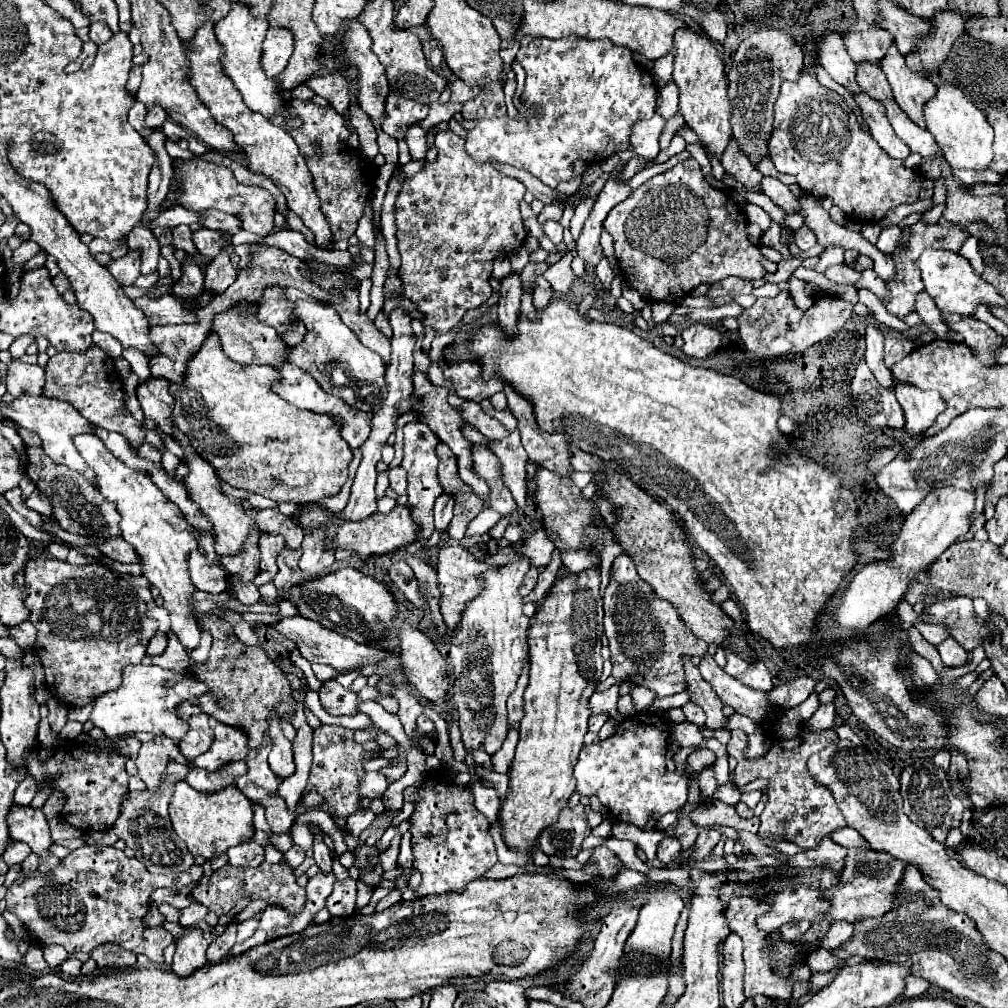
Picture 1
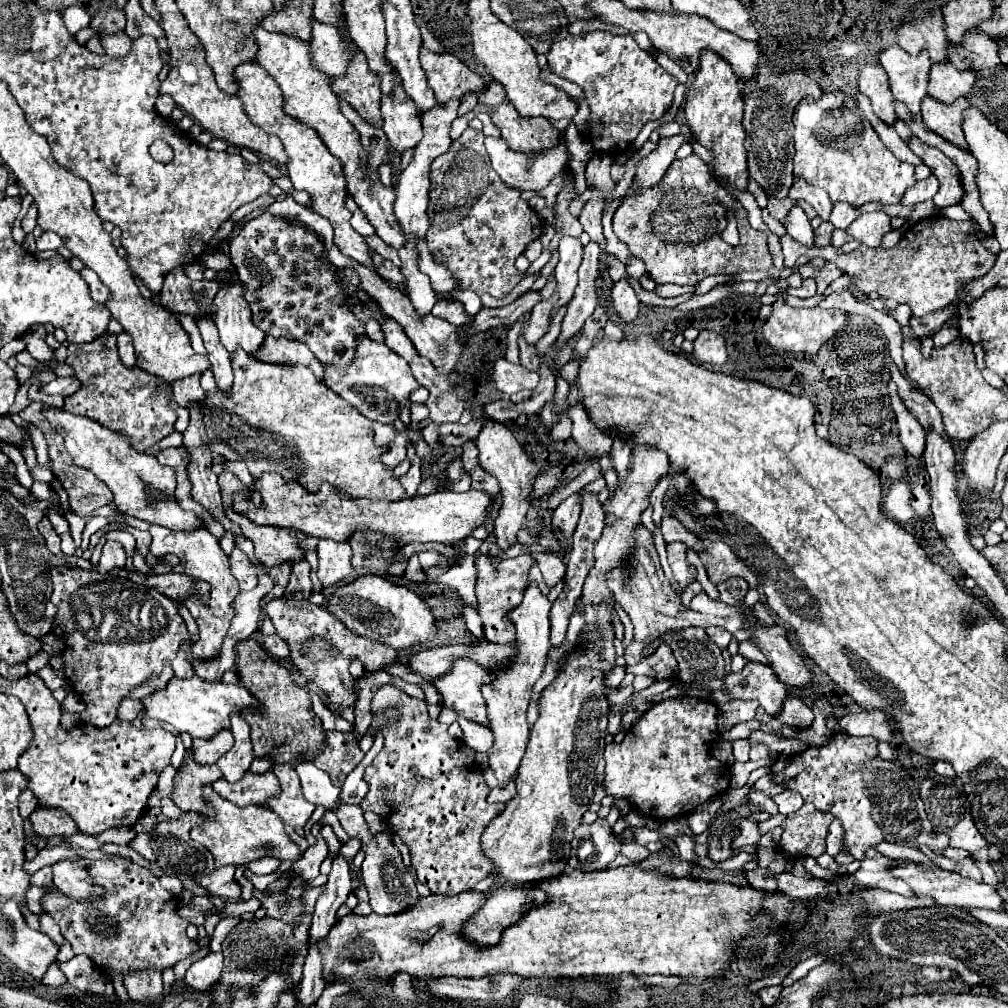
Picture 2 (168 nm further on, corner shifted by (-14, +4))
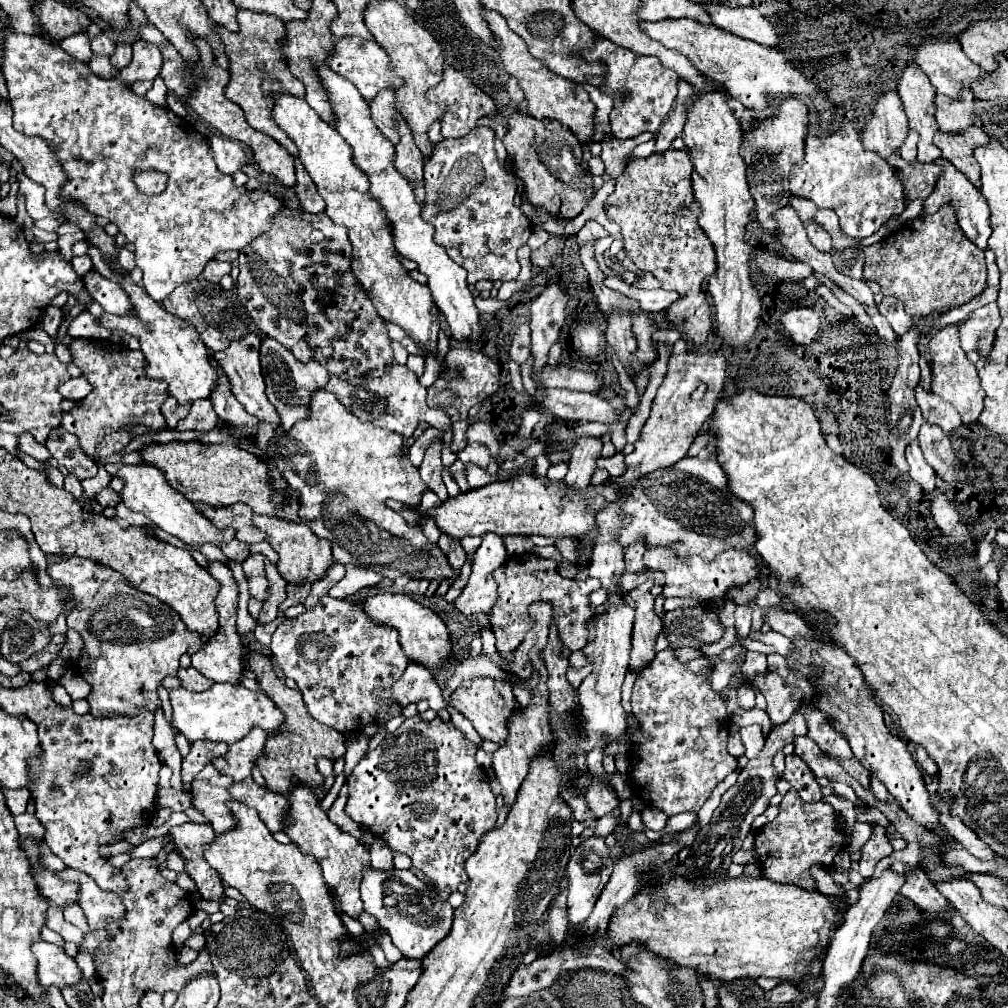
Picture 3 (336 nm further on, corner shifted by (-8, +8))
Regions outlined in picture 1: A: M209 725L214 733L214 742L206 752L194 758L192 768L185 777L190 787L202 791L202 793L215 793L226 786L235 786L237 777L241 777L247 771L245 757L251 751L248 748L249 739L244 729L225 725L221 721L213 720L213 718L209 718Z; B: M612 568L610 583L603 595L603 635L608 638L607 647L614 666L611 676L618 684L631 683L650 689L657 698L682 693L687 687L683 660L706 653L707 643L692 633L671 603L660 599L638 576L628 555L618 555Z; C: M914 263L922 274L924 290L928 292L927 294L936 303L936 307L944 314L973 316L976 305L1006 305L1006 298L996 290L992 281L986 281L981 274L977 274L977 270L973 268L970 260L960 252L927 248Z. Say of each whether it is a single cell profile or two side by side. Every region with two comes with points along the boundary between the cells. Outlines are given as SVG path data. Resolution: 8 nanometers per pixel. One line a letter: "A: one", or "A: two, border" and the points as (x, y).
A: two, border (244, 760), (234, 759), (215, 771), (192, 766)
B: one
C: one

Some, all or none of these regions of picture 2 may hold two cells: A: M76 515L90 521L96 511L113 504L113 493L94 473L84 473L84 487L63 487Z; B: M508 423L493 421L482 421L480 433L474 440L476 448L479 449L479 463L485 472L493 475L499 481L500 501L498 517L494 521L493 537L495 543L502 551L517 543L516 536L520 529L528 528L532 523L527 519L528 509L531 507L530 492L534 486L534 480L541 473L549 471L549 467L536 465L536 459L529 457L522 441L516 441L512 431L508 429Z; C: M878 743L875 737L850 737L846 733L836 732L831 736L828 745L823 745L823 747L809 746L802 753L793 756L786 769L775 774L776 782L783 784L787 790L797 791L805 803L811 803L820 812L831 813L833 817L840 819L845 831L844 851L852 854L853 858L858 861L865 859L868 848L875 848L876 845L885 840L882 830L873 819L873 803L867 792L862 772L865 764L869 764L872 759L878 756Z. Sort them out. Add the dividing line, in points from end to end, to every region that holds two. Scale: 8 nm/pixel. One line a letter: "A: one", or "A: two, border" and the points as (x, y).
A: one
B: one
C: one

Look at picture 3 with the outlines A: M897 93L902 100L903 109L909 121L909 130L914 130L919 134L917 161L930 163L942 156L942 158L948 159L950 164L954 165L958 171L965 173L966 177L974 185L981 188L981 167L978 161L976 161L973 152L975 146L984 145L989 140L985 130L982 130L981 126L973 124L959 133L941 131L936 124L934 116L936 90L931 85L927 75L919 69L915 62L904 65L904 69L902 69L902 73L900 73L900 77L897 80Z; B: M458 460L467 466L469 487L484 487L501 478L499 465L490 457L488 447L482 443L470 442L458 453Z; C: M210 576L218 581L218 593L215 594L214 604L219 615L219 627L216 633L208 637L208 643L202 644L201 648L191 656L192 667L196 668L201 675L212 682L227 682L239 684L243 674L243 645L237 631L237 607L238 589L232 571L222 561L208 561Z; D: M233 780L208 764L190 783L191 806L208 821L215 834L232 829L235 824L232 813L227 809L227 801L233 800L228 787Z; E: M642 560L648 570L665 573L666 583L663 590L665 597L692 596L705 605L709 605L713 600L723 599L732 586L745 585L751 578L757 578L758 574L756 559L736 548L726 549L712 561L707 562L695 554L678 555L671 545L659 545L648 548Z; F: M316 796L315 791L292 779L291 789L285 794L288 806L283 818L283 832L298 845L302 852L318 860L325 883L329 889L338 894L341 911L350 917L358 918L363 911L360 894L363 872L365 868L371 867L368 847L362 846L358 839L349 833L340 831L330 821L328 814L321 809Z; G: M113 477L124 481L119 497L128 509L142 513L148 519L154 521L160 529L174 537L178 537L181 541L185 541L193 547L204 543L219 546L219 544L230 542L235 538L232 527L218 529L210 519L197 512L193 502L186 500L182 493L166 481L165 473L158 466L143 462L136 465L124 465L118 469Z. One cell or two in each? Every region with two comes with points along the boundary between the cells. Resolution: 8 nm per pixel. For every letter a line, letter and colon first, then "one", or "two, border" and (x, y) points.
A: two, border (937, 127), (933, 132), (932, 142), (941, 155)
B: two, border (465, 463), (472, 462), (486, 472), (491, 474), (496, 472), (499, 474)
C: one
D: one
E: one
F: one
G: one

